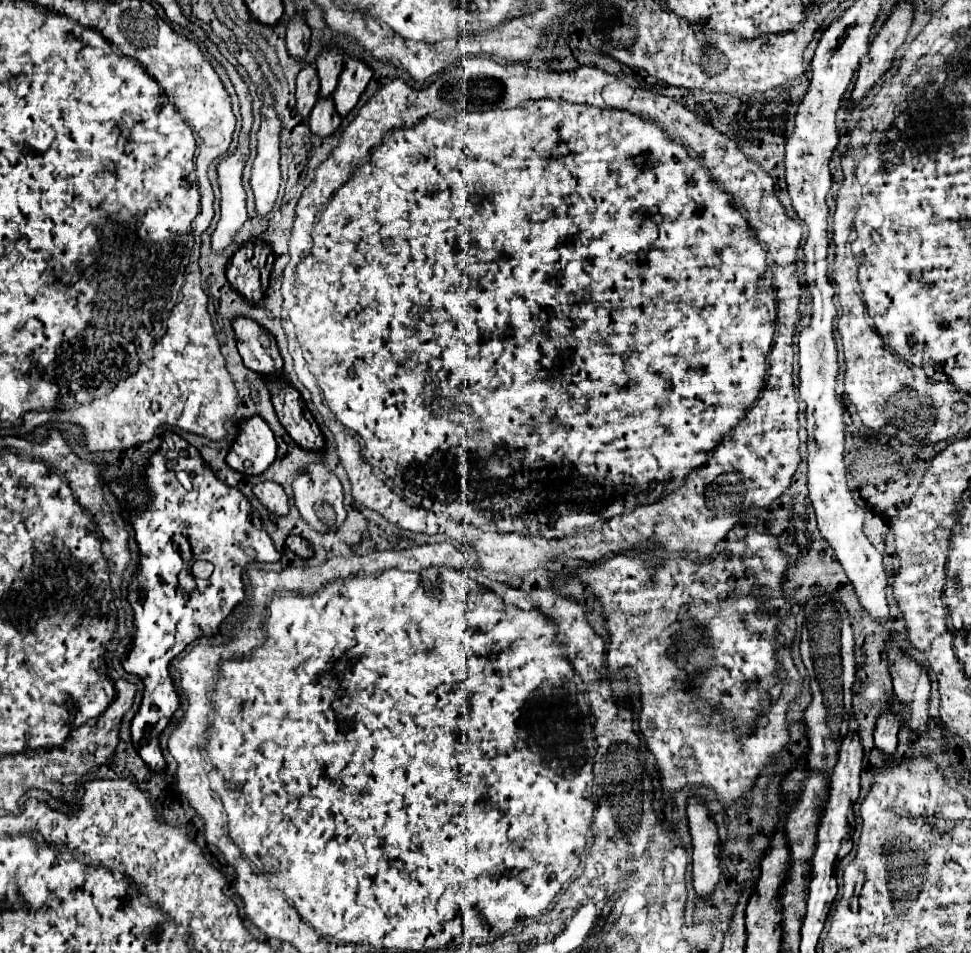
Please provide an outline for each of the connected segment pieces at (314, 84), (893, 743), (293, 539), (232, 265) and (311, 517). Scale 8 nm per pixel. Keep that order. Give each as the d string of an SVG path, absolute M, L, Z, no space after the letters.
M304 66L296 78L296 112L308 120L318 100L318 76L314 66Z
M884 714L876 722L874 744L888 758L896 754L896 746L898 746L896 734L898 734L898 728L900 728L900 718L898 716L892 716L892 714Z
M288 536L288 538L286 538L286 546L288 546L296 556L300 556L300 558L304 558L304 560L312 558L312 554L314 554L310 542L306 542L302 536Z
M248 242L238 248L228 262L228 282L230 286L242 294L246 302L256 306L268 290L268 280L272 272L274 256L272 250L260 242Z
M314 462L310 464L294 482L294 504L300 510L302 518L316 530L316 532L328 532L332 528L340 528L346 520L346 508L344 508L344 496L342 496L342 486L340 480L322 464Z

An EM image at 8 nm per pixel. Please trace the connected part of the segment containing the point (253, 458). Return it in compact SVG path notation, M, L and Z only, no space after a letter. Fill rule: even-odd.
M254 416L240 424L240 434L234 440L226 464L246 476L262 474L276 460L276 440L272 430Z

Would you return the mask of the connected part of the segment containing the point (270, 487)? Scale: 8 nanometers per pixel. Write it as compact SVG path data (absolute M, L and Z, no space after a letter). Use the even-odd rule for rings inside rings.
M258 482L252 488L252 492L268 512L272 512L276 516L286 516L288 514L288 496L286 496L286 492L280 484L276 484L276 482Z

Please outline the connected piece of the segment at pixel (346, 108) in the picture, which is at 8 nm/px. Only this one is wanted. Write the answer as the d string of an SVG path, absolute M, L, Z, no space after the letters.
M350 58L346 62L346 66L340 74L340 82L332 94L336 112L342 118L356 106L356 102L360 100L360 94L364 92L370 78L372 78L372 70L364 62L356 60L356 58Z

